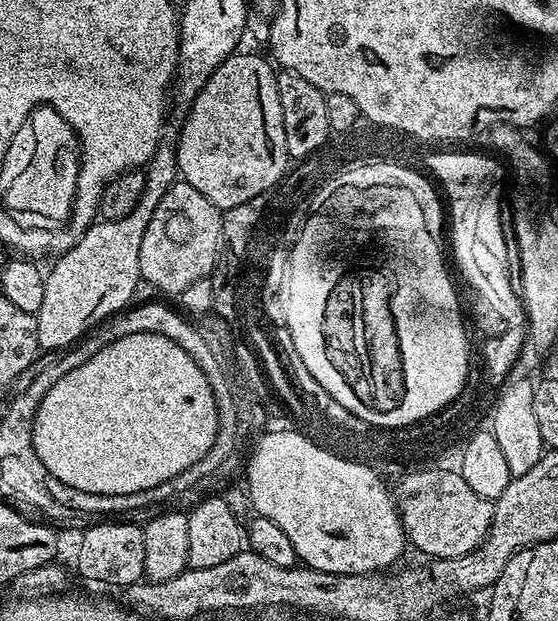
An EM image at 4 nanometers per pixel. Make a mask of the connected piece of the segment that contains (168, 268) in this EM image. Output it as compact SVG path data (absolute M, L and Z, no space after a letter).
M184 180L174 182L173 187L163 196L163 200L159 200L147 224L147 232L143 232L143 244L139 248L142 279L146 283L149 281L155 289L162 290L165 294L180 296L195 281L210 277L223 250L221 220L222 211L213 206L211 200L203 196L203 192L195 192L195 188L191 188L191 184L187 184Z

